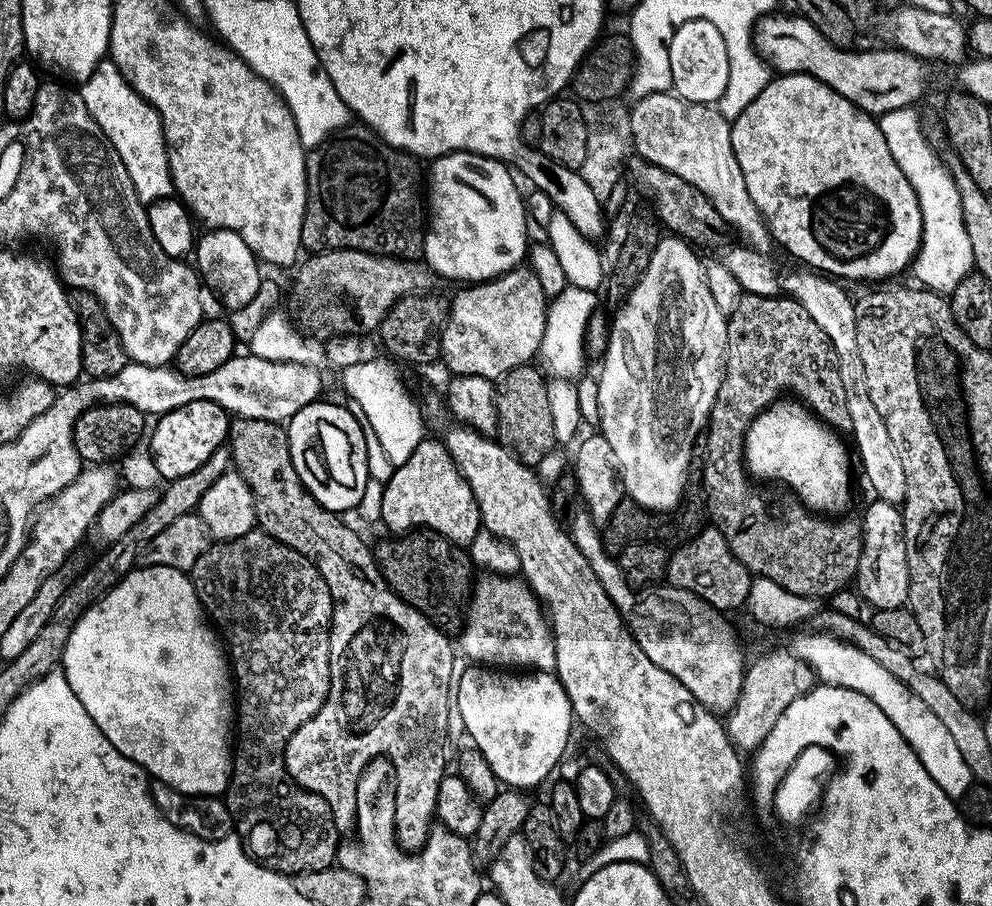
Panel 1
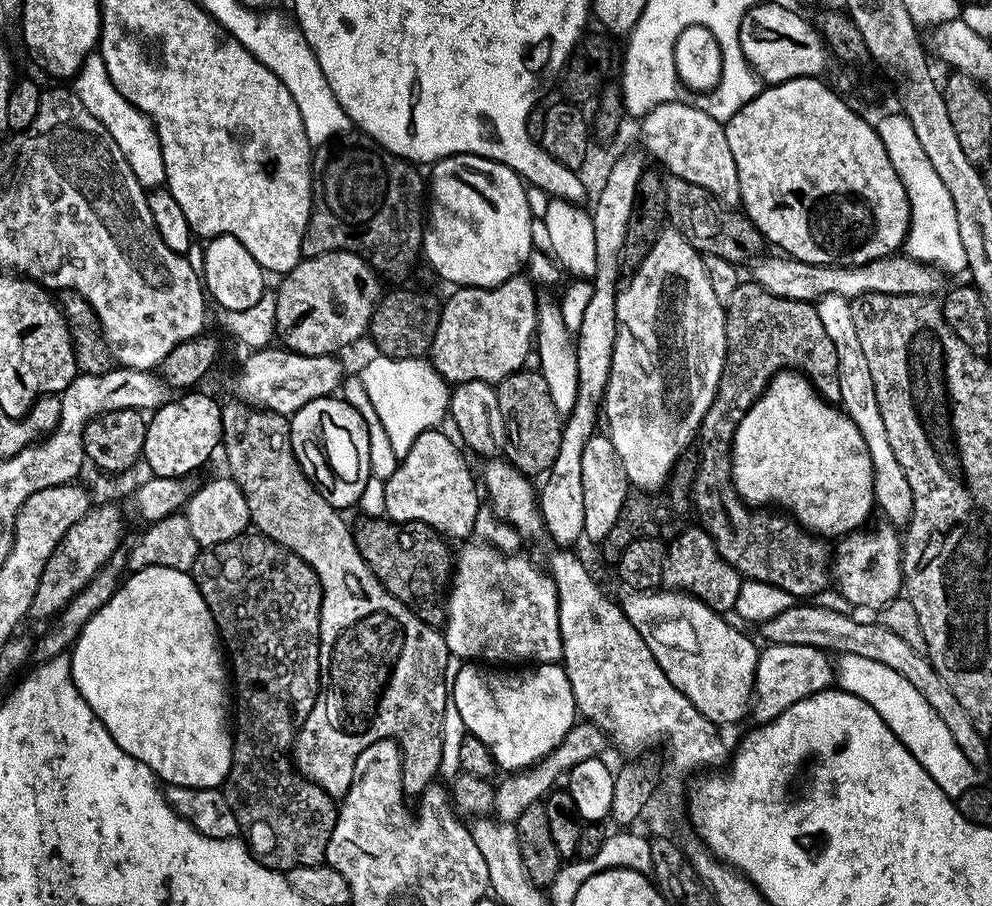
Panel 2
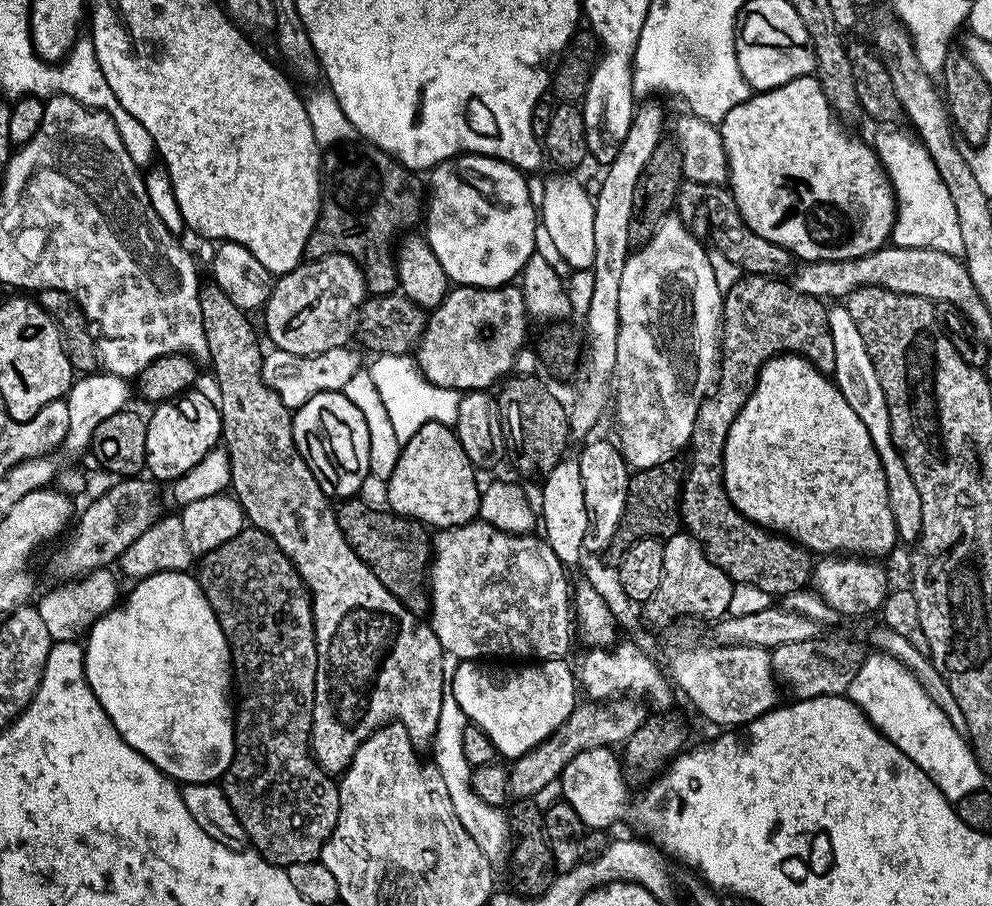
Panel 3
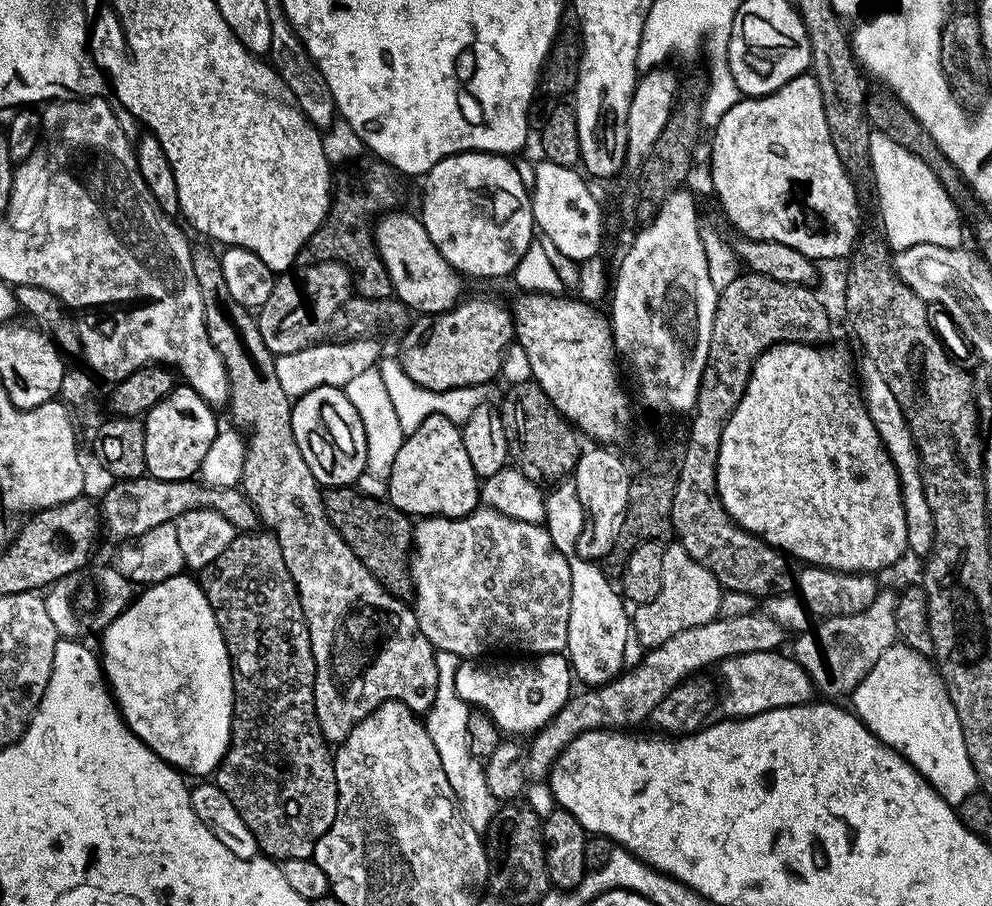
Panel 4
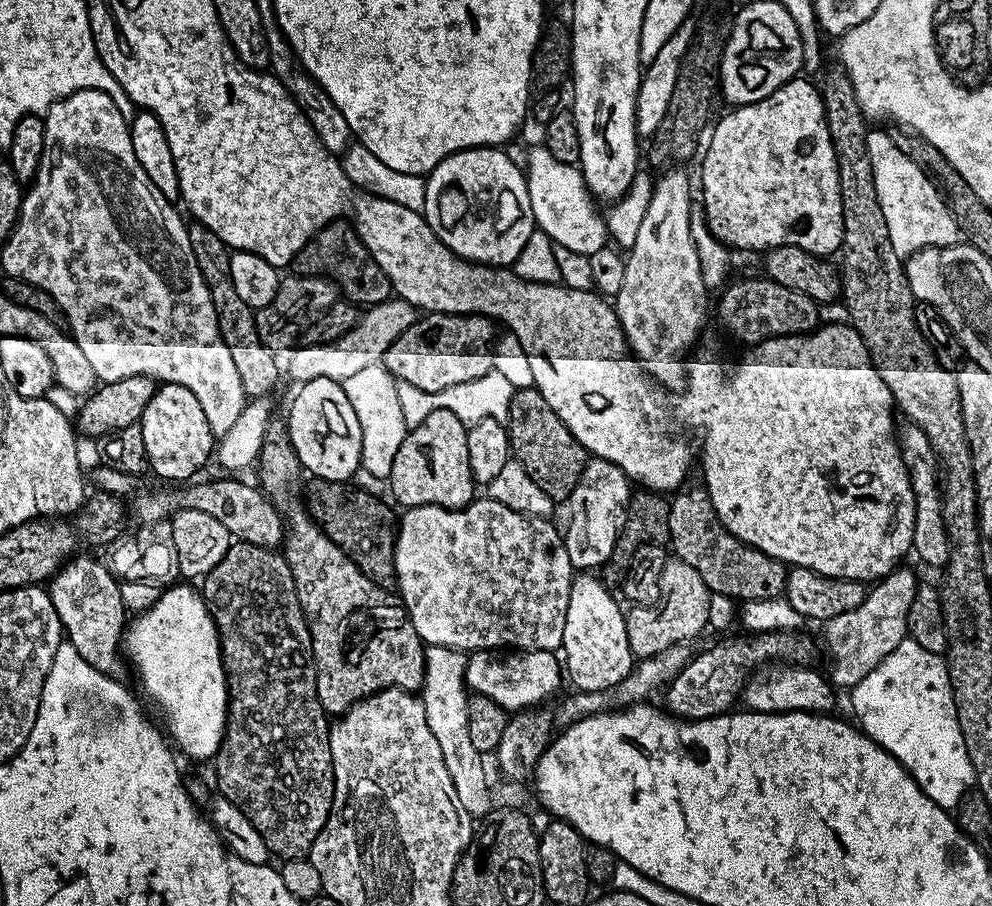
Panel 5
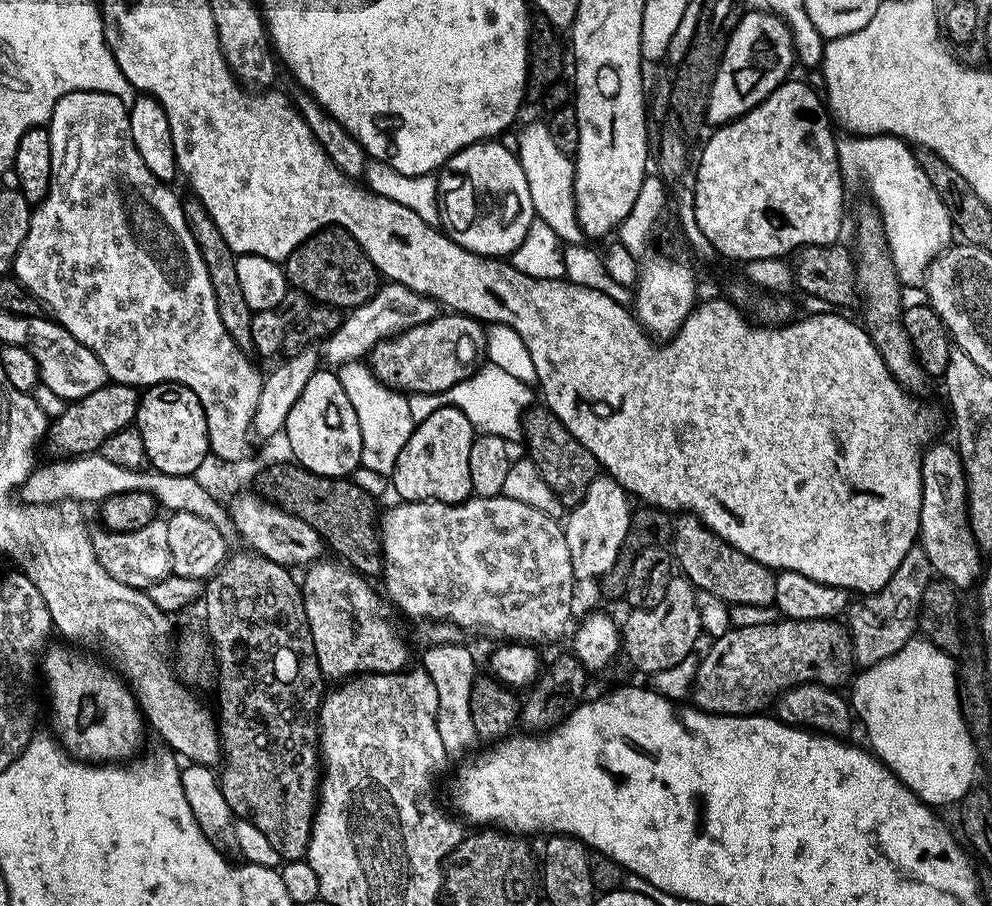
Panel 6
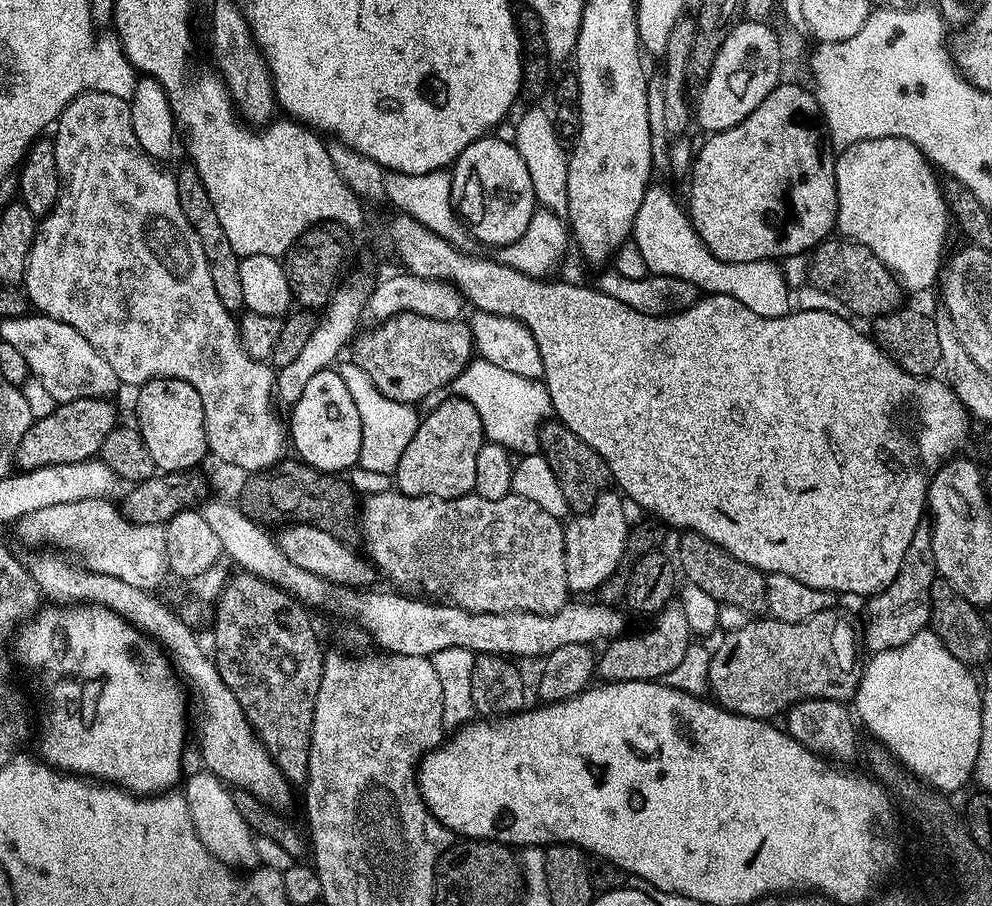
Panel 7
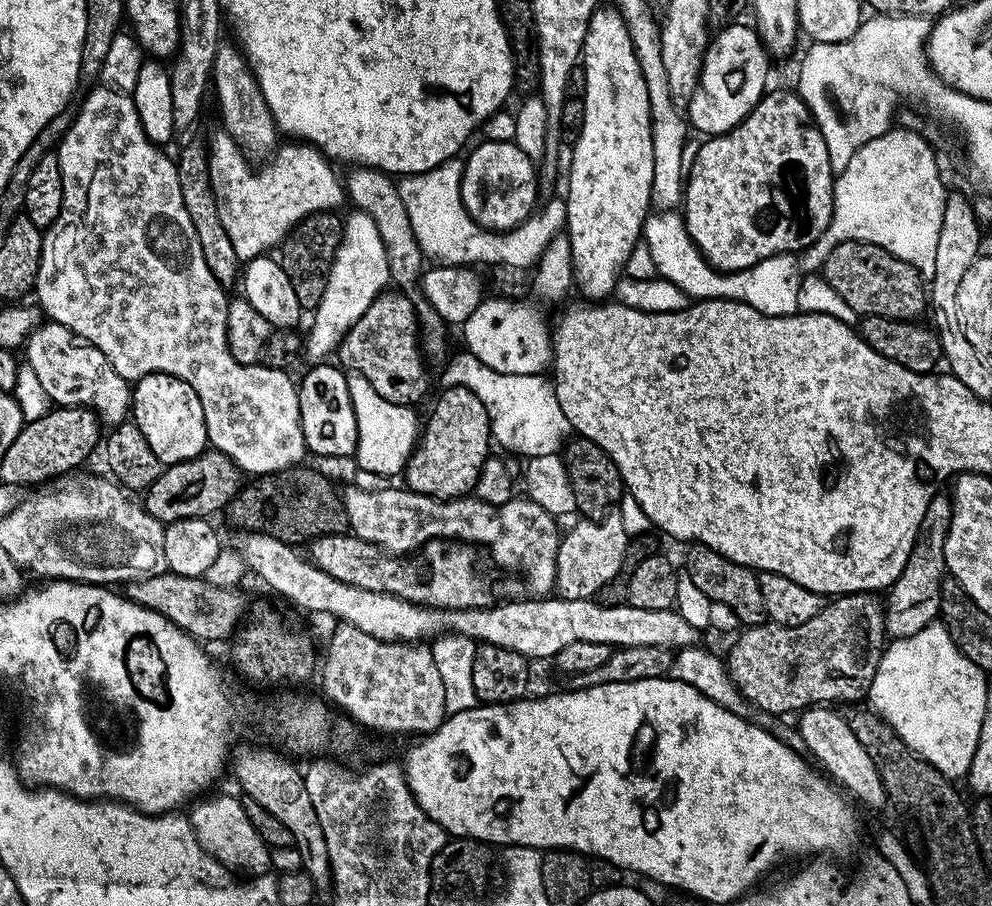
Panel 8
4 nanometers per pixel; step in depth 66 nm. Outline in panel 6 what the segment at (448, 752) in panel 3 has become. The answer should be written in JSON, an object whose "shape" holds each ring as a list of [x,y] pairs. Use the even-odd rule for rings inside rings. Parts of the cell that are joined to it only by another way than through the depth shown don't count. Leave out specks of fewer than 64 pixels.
{"shape":[[[463,643],[454,644],[434,644],[425,647],[424,661],[422,667],[430,674],[434,682],[434,690],[438,690],[438,734],[442,734],[442,746],[449,757],[460,756],[472,743],[477,743],[478,737],[474,730],[474,718],[470,718],[470,690],[472,681],[478,675],[476,664],[472,661],[472,652],[468,648],[463,648]]]}

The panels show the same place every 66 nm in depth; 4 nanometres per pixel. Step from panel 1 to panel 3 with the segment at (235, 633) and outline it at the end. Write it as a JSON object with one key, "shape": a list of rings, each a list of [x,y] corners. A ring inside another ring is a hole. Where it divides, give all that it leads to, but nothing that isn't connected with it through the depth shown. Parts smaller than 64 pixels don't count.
{"shape":[[[246,526],[237,536],[230,538],[218,550],[203,553],[198,571],[200,589],[206,594],[214,614],[218,618],[218,626],[222,626],[222,634],[228,643],[228,649],[232,655],[232,671],[234,673],[234,692],[240,695],[234,704],[234,723],[236,726],[236,745],[234,746],[234,758],[222,777],[222,787],[230,806],[234,806],[234,814],[238,814],[238,822],[248,835],[249,845],[269,864],[287,866],[294,862],[310,862],[320,859],[320,851],[324,849],[324,843],[330,838],[334,826],[338,822],[338,810],[340,809],[340,789],[337,781],[329,773],[322,771],[316,765],[312,756],[312,707],[314,706],[314,690],[316,689],[316,667],[318,666],[318,654],[316,653],[316,631],[312,621],[312,594],[304,584],[304,579],[296,573],[296,568],[286,558],[284,551],[276,545],[274,538],[270,538],[260,528]]]}

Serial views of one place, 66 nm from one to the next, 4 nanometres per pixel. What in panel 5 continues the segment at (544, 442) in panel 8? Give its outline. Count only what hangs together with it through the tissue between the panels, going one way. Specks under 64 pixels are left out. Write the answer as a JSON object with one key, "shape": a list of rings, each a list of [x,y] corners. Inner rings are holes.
{"shape":[[[496,369],[488,371],[481,378],[476,378],[472,382],[458,383],[442,391],[423,392],[418,390],[418,386],[401,383],[397,383],[396,389],[398,390],[398,402],[402,402],[402,414],[406,418],[409,429],[418,427],[422,418],[426,418],[426,414],[442,409],[448,409],[452,414],[456,414],[467,427],[472,427],[486,419],[507,423],[510,402],[515,392],[514,386]]]}

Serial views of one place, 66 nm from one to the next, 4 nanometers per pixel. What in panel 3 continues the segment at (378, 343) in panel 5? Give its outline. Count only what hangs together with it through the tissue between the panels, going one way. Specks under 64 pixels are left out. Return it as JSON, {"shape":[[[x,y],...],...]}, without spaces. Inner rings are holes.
{"shape":[[[345,346],[326,350],[326,354],[317,356],[291,356],[285,352],[269,351],[260,361],[262,378],[287,408],[293,410],[301,408],[306,401],[314,398],[319,392],[343,392],[346,382],[354,378],[356,372],[361,371],[360,360],[351,352],[351,347]]]}

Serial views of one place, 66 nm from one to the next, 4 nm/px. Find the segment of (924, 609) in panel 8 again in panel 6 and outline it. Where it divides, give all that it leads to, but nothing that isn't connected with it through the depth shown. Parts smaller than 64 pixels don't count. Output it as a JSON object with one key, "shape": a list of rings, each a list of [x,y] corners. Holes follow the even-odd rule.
{"shape":[[[914,546],[906,558],[898,562],[898,570],[894,570],[890,582],[886,582],[880,592],[865,595],[861,599],[864,601],[856,609],[851,609],[852,659],[861,669],[873,668],[878,662],[890,658],[890,654],[898,654],[898,650],[902,650],[902,646],[917,635],[922,598],[926,594],[926,586],[933,579],[934,573],[930,558],[926,558],[926,550]]]}

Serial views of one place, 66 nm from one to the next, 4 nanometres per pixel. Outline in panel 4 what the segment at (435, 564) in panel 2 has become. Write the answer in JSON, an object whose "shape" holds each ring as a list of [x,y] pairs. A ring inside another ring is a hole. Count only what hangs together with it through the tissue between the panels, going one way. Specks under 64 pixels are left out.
{"shape":[[[355,487],[329,488],[323,493],[324,509],[338,534],[354,550],[354,554],[372,572],[372,576],[394,598],[408,602],[413,599],[412,555],[413,517],[400,512],[387,499],[364,496]]]}

